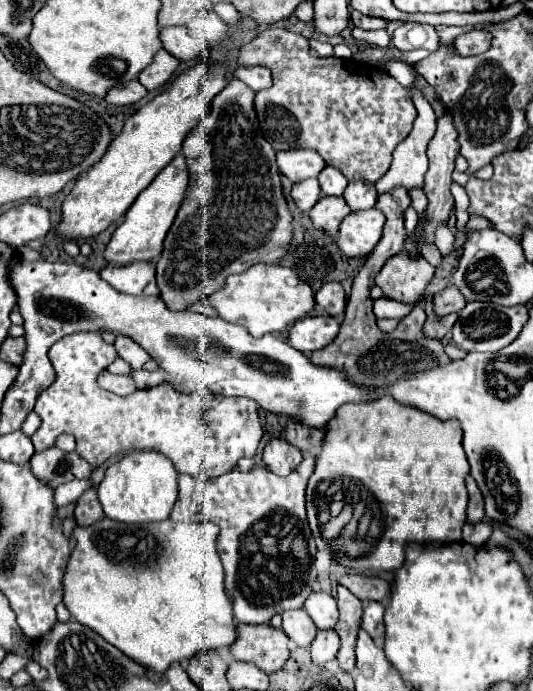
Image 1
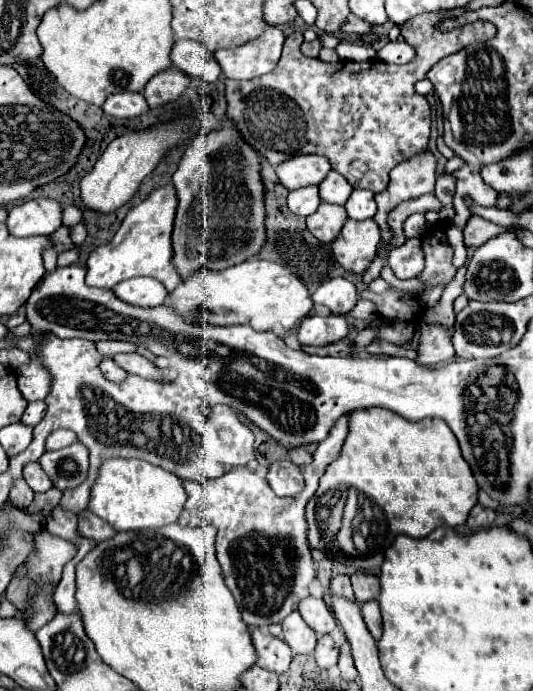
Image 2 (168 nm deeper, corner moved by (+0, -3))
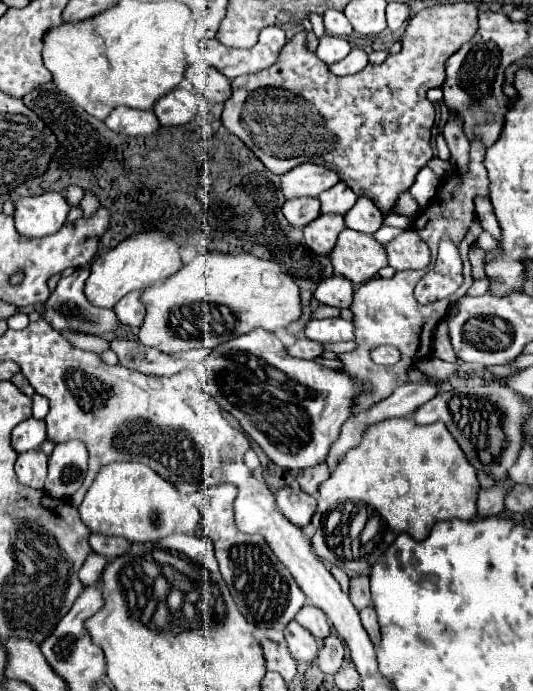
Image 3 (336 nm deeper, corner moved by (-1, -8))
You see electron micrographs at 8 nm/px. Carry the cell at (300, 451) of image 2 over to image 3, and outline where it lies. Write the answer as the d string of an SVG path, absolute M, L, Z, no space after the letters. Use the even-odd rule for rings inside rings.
M316 464L312 468L304 468L304 472L298 472L298 484L304 492L308 494L316 494L318 492L318 486L330 476L330 470L326 464Z

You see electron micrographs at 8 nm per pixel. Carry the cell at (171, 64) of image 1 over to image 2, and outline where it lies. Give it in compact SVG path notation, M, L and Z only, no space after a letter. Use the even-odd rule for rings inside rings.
M171 67L171 69L163 71L161 75L155 75L147 83L143 95L149 103L149 107L155 109L155 107L161 107L161 105L167 105L167 103L181 99L187 85L189 85L189 77L183 75L179 69Z

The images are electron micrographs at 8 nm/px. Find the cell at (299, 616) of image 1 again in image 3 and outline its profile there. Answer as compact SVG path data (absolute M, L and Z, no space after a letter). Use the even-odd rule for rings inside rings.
M292 620L292 624L286 626L284 636L286 636L286 642L288 642L290 654L298 662L312 662L316 658L316 652L318 652L316 638L306 628L302 628L296 620Z

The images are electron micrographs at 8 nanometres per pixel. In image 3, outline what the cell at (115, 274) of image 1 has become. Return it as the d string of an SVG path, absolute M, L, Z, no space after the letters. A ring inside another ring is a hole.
M136 290L136 292L128 292L128 296L124 296L116 306L114 306L114 312L116 316L122 320L122 324L130 326L130 328L138 328L144 320L144 304L140 300L140 292L144 290Z

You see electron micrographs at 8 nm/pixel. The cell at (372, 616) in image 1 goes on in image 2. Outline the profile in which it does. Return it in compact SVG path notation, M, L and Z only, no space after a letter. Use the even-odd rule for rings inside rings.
M367 601L361 605L361 613L363 619L373 635L373 639L381 637L381 611L379 611L379 603L377 601Z

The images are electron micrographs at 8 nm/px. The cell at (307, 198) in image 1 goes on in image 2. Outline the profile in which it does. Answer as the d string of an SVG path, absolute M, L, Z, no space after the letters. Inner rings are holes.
M303 187L299 191L291 191L287 197L289 211L301 217L309 217L319 207L319 203L321 199L319 199L317 187Z

